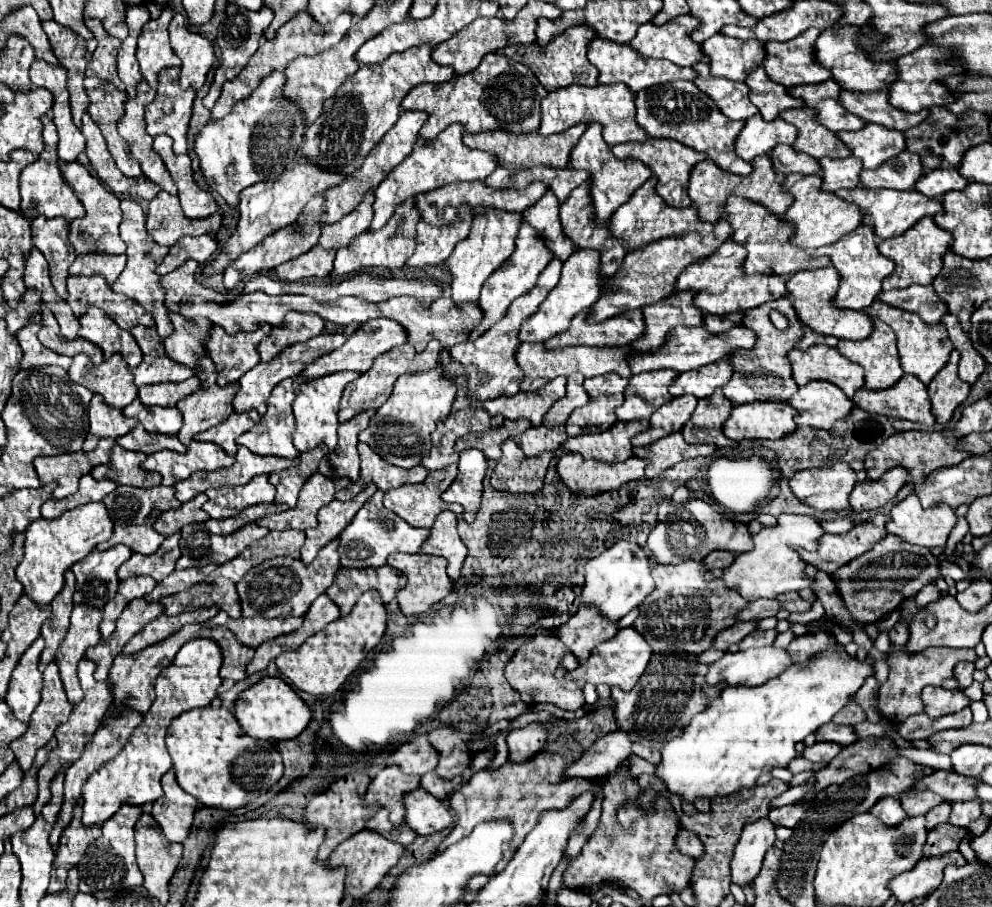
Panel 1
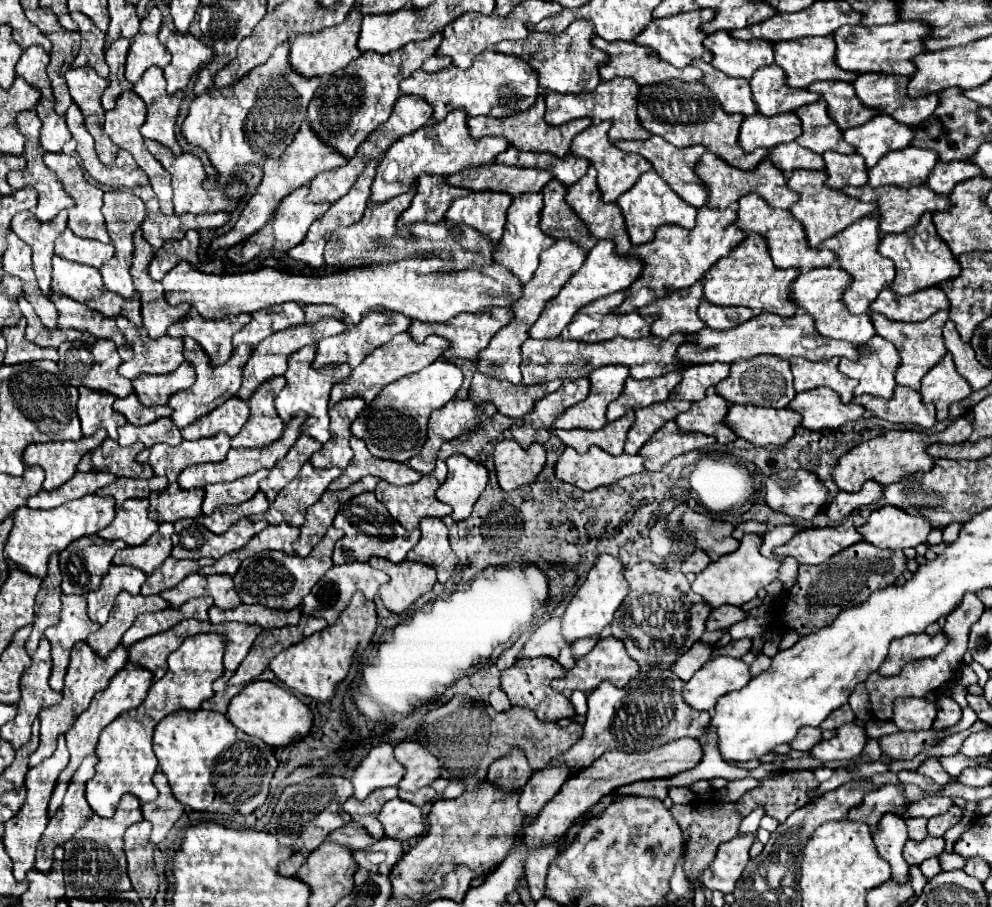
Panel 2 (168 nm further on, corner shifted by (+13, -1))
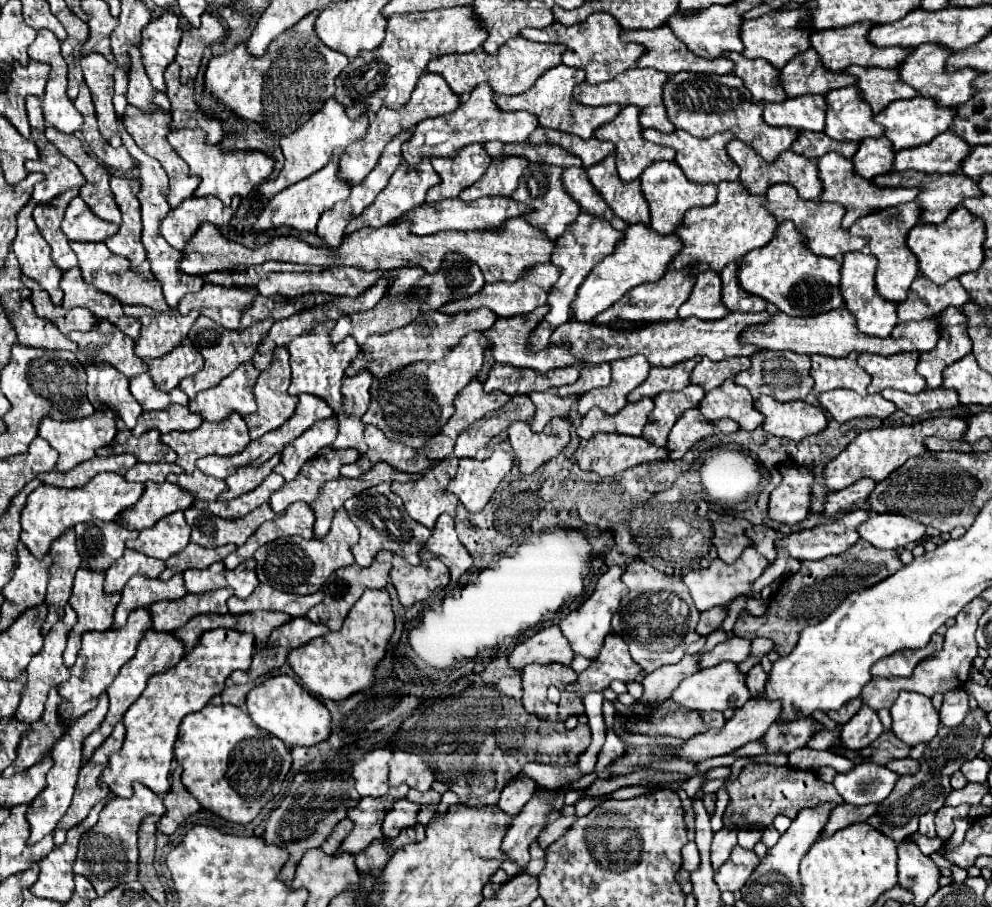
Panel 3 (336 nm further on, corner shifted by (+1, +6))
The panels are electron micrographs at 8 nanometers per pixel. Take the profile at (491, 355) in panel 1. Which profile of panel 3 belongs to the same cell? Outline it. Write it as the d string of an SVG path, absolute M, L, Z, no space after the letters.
M580 213L578 219L564 231L564 235L556 239L556 249L552 251L552 263L556 267L560 267L562 271L560 271L560 277L558 277L556 285L552 287L552 291L548 295L548 307L550 307L550 311L546 313L544 321L540 321L540 325L532 331L532 337L528 337L528 345L532 345L532 353L538 353L540 349L546 349L550 333L558 325L562 325L562 323L566 323L570 319L570 303L574 301L580 283L594 269L596 263L600 263L606 255L614 253L614 245L620 239L622 239L622 233L614 231L608 225L608 221L604 221L600 217L592 217L588 213Z

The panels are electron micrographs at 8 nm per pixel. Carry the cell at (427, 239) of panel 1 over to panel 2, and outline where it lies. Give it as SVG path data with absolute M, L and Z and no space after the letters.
M422 174L418 188L416 188L416 196L414 196L410 208L400 216L396 226L406 228L408 224L412 224L416 220L438 222L444 218L452 200L456 200L468 192L470 190L466 190L466 188L450 186L448 178L444 178L444 176Z

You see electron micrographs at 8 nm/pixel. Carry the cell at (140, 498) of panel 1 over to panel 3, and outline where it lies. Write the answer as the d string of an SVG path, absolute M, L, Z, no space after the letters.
M136 463L126 475L126 481L134 481L134 483L146 483L146 481L154 481L154 483L164 483L168 473L176 473L180 475L182 469L176 463Z

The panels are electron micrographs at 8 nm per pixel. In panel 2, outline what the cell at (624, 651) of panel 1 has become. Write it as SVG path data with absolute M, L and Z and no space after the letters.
M608 636L608 638L600 638L596 642L596 646L576 662L576 666L572 670L566 672L564 678L560 680L552 680L552 688L558 690L558 692L572 692L572 690L582 690L582 692L592 692L598 688L598 684L602 680L608 680L612 686L616 688L624 688L636 674L638 674L640 666L636 660L632 660L628 654L626 654L626 648L620 640L616 640L614 636Z

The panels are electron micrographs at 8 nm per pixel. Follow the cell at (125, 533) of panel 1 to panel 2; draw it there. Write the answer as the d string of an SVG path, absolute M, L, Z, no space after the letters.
M130 498L116 508L114 522L100 530L98 536L106 540L120 538L128 546L136 546L144 544L144 540L148 540L148 536L152 536L156 530L158 524L148 516L148 498Z

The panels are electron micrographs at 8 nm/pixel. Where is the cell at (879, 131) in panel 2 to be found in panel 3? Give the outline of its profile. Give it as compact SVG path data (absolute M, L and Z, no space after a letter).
M914 97L914 99L894 101L882 113L874 115L874 121L884 127L884 137L888 137L888 141L892 143L892 149L896 153L900 149L924 145L924 143L932 141L936 135L944 133L952 123L952 117L954 117L952 111L954 111L954 107L944 109L944 107L938 107L934 101L930 101L926 97Z

